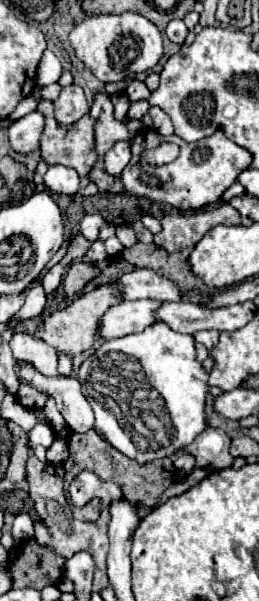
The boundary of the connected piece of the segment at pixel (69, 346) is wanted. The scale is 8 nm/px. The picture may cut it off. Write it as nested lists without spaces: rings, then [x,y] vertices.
[[[101,285],[101,287],[85,293],[83,297],[79,297],[71,305],[67,305],[63,311],[55,311],[53,315],[49,315],[35,335],[39,339],[47,341],[51,347],[55,347],[57,353],[79,355],[79,353],[93,347],[93,343],[99,339],[101,317],[107,313],[109,307],[119,305],[121,301],[123,301],[121,299],[121,289],[117,285]]]

